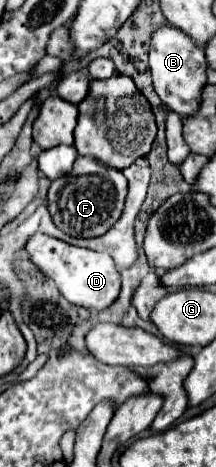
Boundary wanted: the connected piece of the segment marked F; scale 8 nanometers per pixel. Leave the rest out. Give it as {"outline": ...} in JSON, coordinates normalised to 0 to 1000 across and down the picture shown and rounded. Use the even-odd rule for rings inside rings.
{"outline":[[[356,336],[319,375],[255,383],[218,413],[218,448],[245,478],[310,503],[421,512],[495,499],[551,473],[588,418],[588,383],[551,362],[495,358],[421,336]]]}

